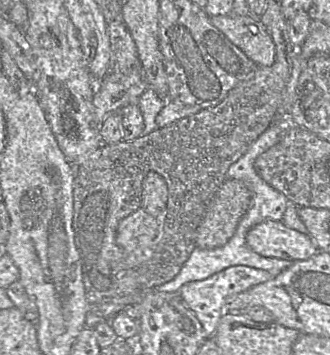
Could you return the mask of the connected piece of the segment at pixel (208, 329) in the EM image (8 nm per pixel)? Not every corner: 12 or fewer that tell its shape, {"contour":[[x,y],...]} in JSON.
{"contour":[[230,266],[178,292],[205,338],[216,331],[225,300],[272,275]]}

